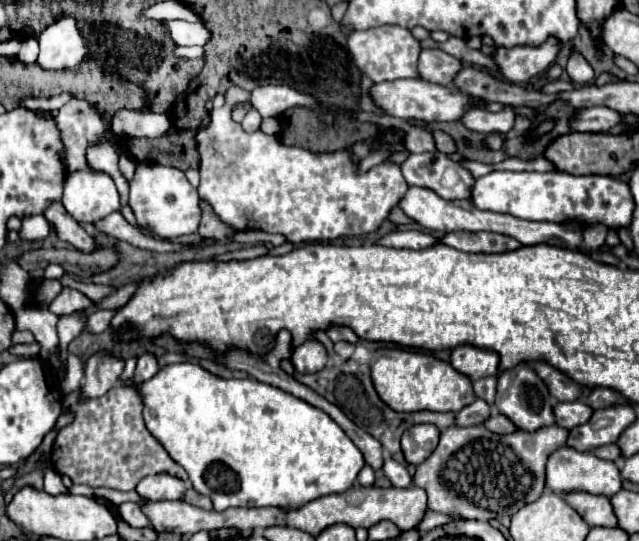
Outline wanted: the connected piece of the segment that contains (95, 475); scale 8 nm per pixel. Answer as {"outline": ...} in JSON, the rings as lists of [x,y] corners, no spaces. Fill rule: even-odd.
{"outline":[[[113,386],[105,396],[87,402],[77,402],[77,394],[79,392],[73,392],[63,398],[63,410],[75,412],[77,418],[59,430],[51,450],[51,464],[59,474],[69,476],[73,484],[103,486],[121,492],[133,490],[137,482],[149,474],[167,472],[183,482],[189,480],[187,472],[149,434],[141,414],[143,398],[135,388]]]}

